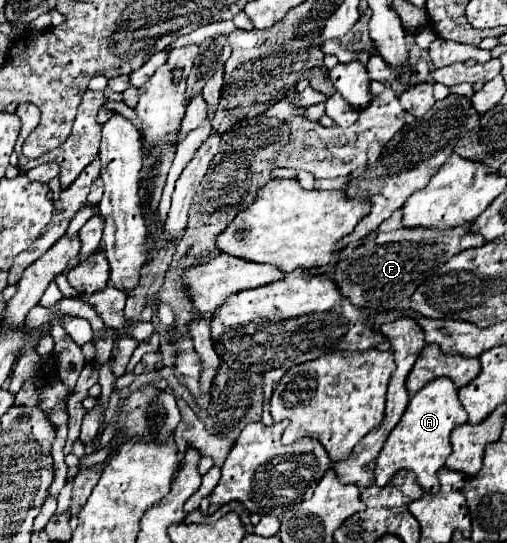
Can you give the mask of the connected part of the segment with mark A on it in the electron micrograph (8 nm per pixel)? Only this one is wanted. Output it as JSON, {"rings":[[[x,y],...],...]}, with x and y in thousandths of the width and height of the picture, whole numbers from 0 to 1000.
{"rings":[[[882,692],[858,696],[842,703],[803,744],[795,759],[795,773],[771,792],[763,803],[763,818],[755,818],[748,840],[740,843],[740,891],[759,895],[775,880],[783,866],[811,866],[819,873],[822,891],[838,906],[862,906],[866,884],[862,866],[874,862],[878,847],[890,836],[886,799],[897,785],[921,777],[921,759],[901,737],[901,711]]]}

